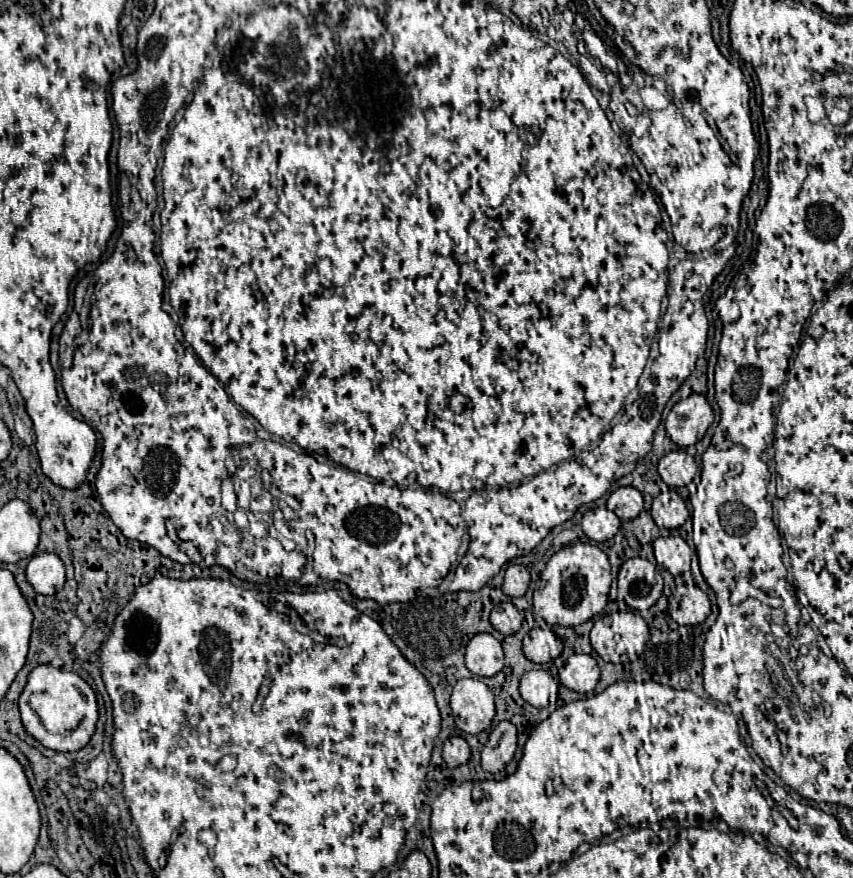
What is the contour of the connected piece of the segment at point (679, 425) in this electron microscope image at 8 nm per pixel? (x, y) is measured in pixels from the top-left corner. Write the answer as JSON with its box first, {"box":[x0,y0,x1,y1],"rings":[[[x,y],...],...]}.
{"box":[667,394,713,446],"rings":[[[703,394],[679,400],[667,416],[667,434],[677,446],[693,446],[713,422],[713,408]]]}

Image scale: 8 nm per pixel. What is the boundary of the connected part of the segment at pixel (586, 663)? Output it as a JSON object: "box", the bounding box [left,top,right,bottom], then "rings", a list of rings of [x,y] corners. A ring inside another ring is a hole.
{"box":[559,654,599,692],"rings":[[[571,654],[565,666],[559,668],[559,680],[575,692],[591,692],[599,682],[597,660],[589,654]]]}

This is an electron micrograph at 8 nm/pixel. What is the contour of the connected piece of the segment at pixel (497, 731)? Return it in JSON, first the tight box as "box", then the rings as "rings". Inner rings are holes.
{"box":[481,720,517,774],"rings":[[[503,720],[491,730],[491,734],[481,750],[483,770],[491,772],[491,774],[503,770],[505,764],[513,758],[515,750],[517,750],[517,730],[513,728],[513,724]]]}

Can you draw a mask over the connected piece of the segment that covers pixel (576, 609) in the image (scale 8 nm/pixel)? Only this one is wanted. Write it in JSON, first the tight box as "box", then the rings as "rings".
{"box":[533,544,611,626],"rings":[[[571,544],[551,556],[545,570],[541,572],[541,580],[543,588],[535,590],[533,594],[535,612],[551,626],[577,626],[599,614],[607,604],[607,594],[611,586],[609,558],[595,544]]]}

